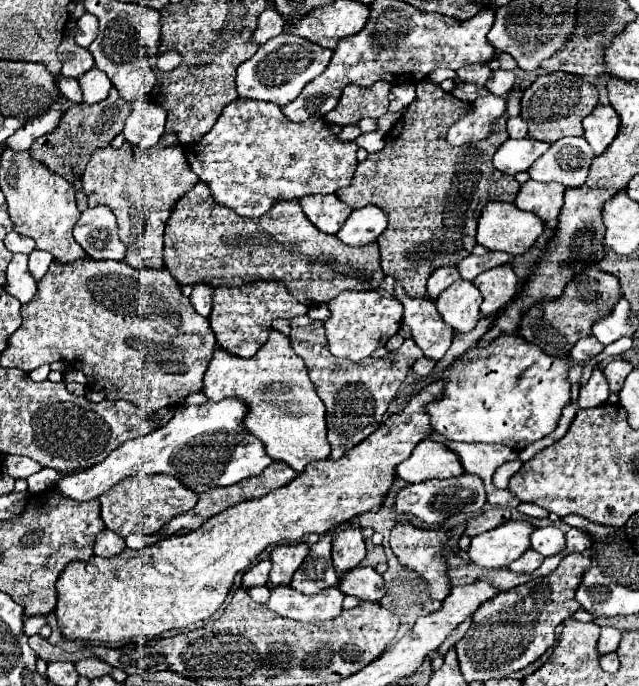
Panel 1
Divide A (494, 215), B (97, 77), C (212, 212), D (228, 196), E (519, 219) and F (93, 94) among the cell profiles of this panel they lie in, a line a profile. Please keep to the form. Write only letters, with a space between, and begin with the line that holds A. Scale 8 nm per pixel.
A E
B F
C
D

